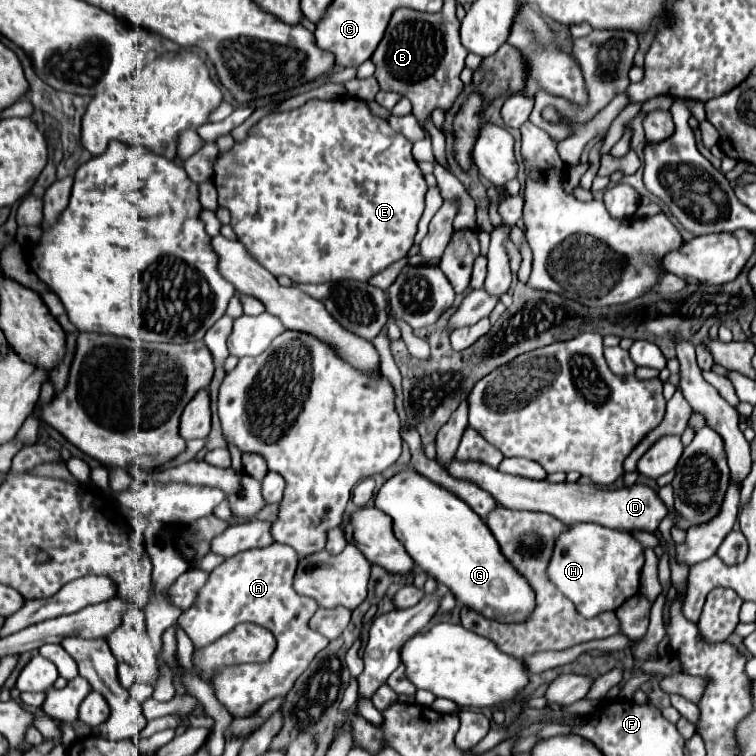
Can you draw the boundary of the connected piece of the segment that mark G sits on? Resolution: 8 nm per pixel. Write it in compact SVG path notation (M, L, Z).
M405 467L385 481L375 497L375 507L393 519L393 533L415 565L435 577L437 583L447 585L461 605L505 623L519 623L529 617L535 607L533 589L503 557L483 519L455 493Z

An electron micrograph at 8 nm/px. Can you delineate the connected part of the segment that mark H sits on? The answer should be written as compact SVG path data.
M575 523L567 533L557 537L549 575L557 589L573 601L583 617L595 617L605 611L615 611L639 591L643 563L643 547L631 533L597 523Z

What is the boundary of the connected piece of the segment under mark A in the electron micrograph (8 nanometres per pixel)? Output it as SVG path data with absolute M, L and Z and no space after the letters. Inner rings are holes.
M281 543L237 553L237 557L225 559L209 573L209 581L201 587L201 593L197 593L197 601L179 617L179 625L189 635L195 651L211 645L215 639L245 621L267 627L275 635L276 649L267 663L221 667L209 681L217 701L227 709L233 709L235 717L249 717L263 703L275 697L283 699L297 677L301 677L301 673L309 667L313 657L329 645L321 633L309 629L309 617L313 617L319 607L317 601L299 595L293 589L297 563L299 557L295 549Z

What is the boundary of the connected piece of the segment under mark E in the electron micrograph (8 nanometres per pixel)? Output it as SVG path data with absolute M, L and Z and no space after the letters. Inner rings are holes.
M353 97L339 99L309 99L305 105L291 111L275 111L263 117L257 125L253 125L243 141L235 141L235 145L219 153L213 163L213 183L219 193L219 205L231 213L231 227L237 235L237 241L245 245L251 257L257 259L269 273L275 277L285 275L293 283L331 283L331 281L369 281L371 275L387 269L391 263L405 257L413 245L417 223L425 209L425 193L427 183L423 173L417 167L417 161L411 155L413 143L409 143L401 133L393 131L389 123L371 113L367 101Z

